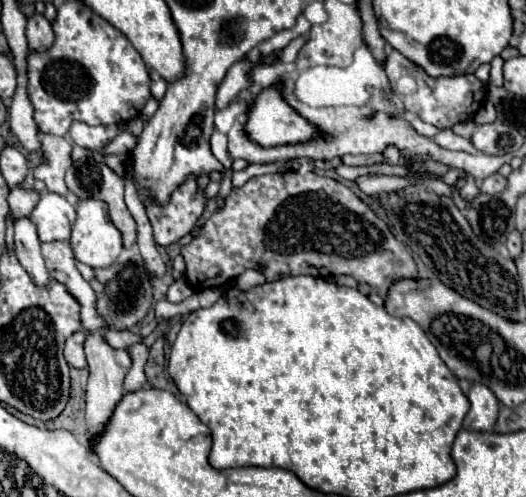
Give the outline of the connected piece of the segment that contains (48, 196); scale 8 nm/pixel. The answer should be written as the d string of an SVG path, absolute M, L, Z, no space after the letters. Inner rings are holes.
M45 192L29 214L41 242L69 240L69 228L75 220L75 208L59 194Z

